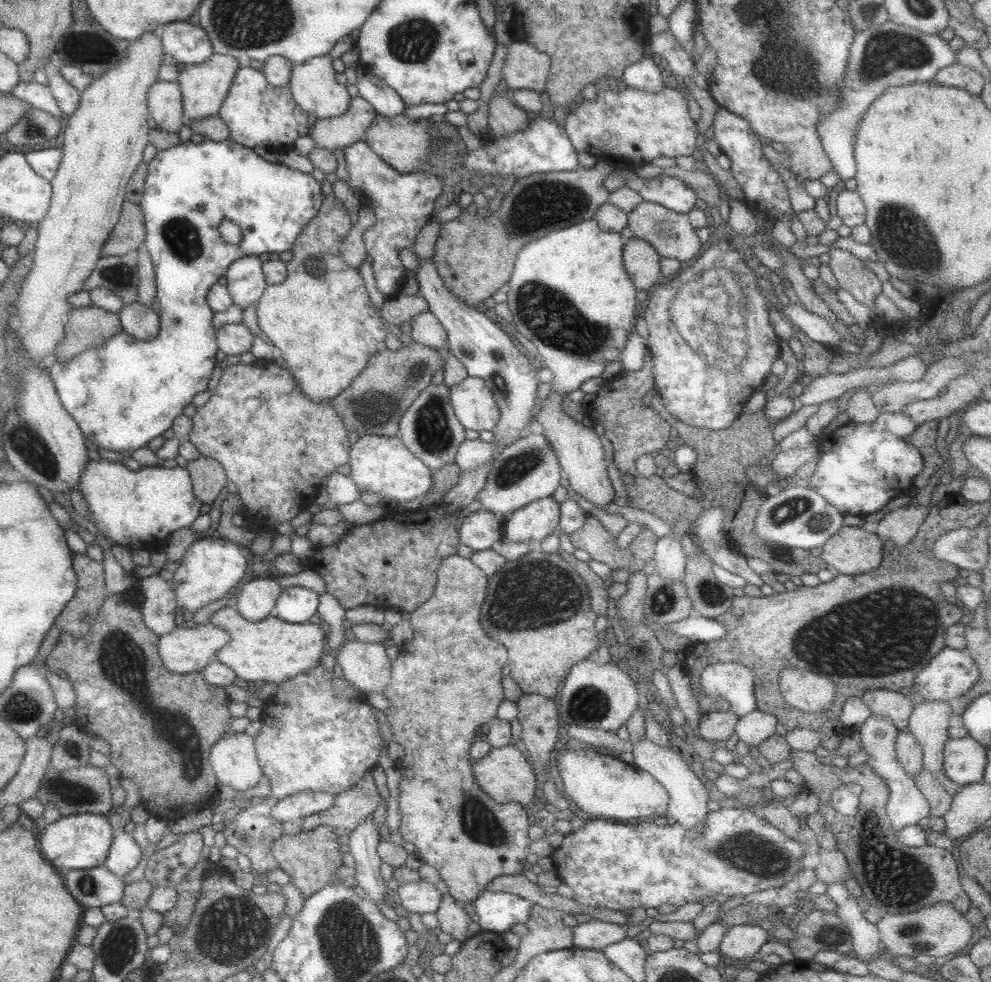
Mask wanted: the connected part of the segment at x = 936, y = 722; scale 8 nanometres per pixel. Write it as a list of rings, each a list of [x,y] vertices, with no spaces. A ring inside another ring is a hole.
[[[925,700],[923,704],[916,705],[906,728],[922,747],[924,768],[934,774],[950,796],[963,787],[944,774],[943,752],[949,739],[948,728],[955,721],[953,714],[950,704],[940,708],[937,703]]]

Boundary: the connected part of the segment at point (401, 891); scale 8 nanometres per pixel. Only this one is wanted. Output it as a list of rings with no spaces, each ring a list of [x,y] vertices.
[[[422,880],[400,884],[395,898],[407,911],[419,915],[436,913],[443,899],[435,884]]]

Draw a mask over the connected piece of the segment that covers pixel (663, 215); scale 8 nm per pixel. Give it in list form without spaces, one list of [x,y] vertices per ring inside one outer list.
[[[643,201],[633,212],[628,213],[628,219],[628,227],[632,230],[633,237],[648,241],[662,257],[676,258],[688,265],[701,254],[703,244],[686,214],[673,212],[660,204]]]

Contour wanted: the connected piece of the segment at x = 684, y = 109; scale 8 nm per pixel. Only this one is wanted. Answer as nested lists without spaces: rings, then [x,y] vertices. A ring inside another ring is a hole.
[[[627,87],[621,92],[600,91],[594,101],[581,98],[566,119],[565,132],[577,152],[590,153],[598,161],[606,161],[616,169],[627,171],[651,163],[654,158],[661,156],[690,156],[697,149],[697,124],[690,117],[687,100],[680,92],[667,87],[658,93]]]

